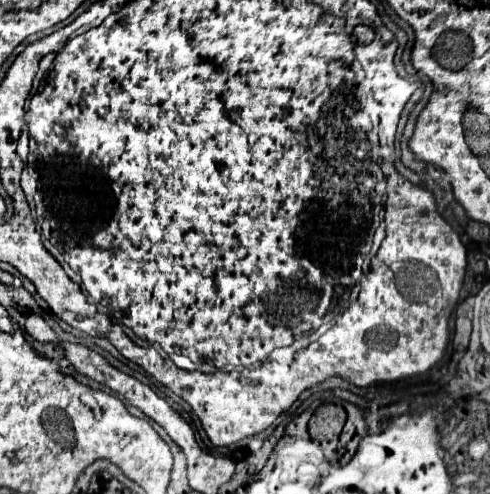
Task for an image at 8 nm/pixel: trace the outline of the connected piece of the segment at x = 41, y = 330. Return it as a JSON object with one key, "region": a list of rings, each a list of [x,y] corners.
{"region":[[[30,316],[24,324],[24,330],[40,342],[58,342],[58,336],[54,334],[54,330],[40,316]]]}

